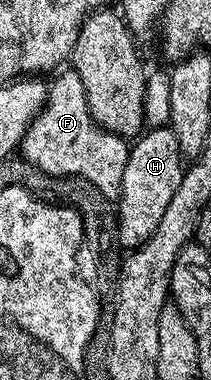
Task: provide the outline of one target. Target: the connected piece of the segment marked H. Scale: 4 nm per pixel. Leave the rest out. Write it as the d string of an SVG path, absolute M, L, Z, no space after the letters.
M163 125L157 130L145 129L131 143L118 199L121 247L142 246L146 240L150 240L150 236L154 236L162 215L166 213L166 204L170 204L170 196L174 196L178 184L182 184L186 159L180 152L178 136L171 125Z

